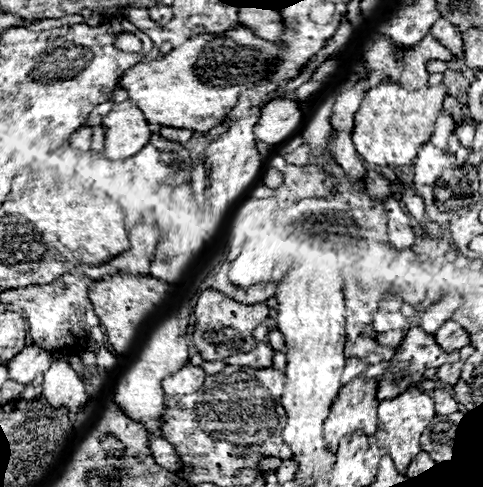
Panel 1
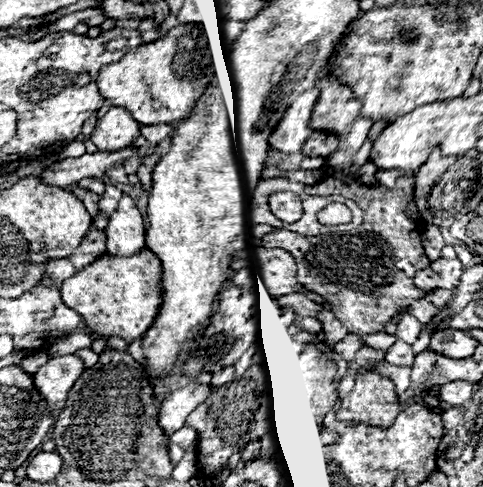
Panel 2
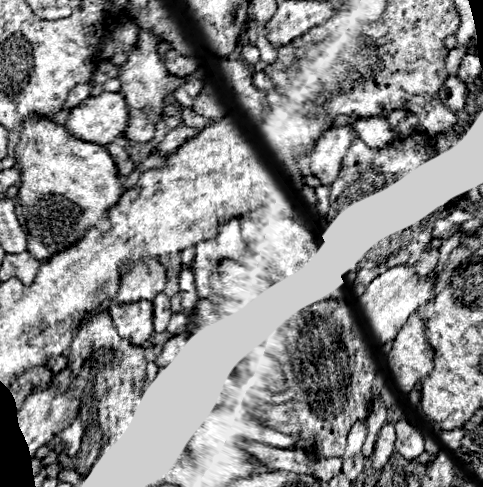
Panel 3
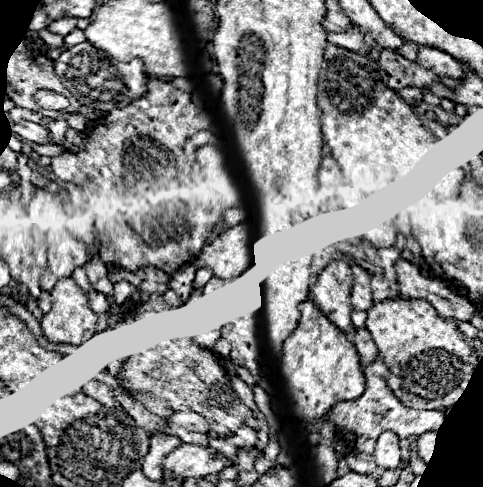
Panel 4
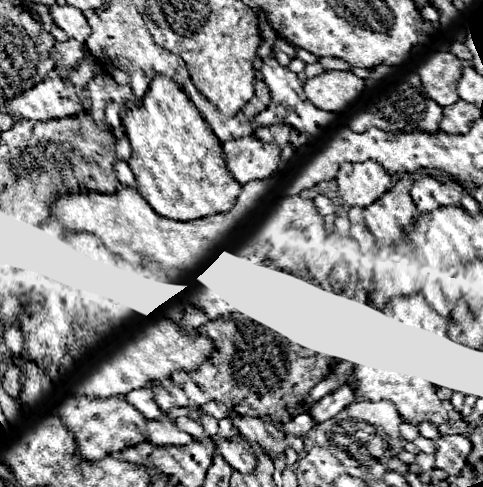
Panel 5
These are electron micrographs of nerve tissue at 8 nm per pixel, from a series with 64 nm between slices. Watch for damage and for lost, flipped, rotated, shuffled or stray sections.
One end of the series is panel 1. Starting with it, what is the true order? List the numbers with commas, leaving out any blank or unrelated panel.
1, 5, 3, 2, 4

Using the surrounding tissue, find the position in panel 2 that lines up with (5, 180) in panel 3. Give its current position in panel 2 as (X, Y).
(154, 30)

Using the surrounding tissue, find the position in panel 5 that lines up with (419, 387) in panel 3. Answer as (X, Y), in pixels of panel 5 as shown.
(129, 458)

